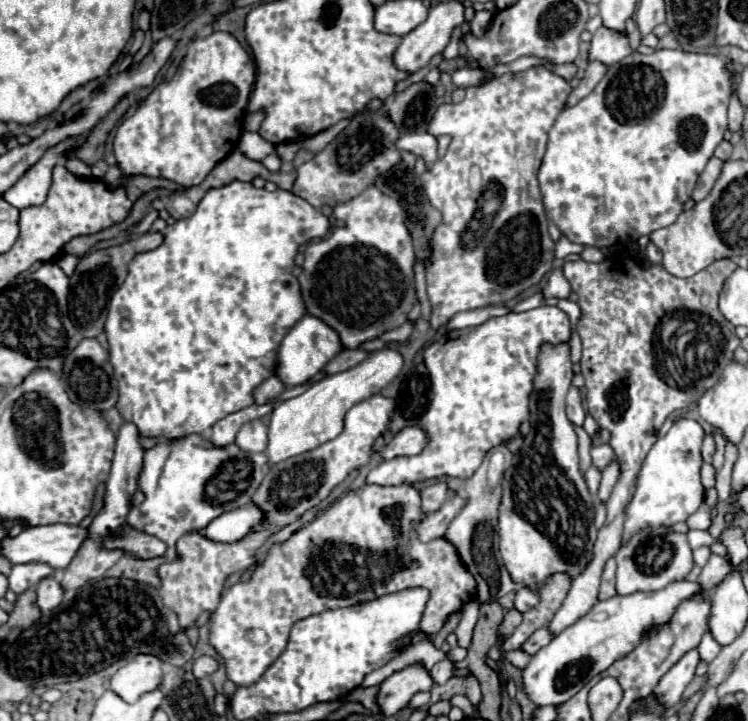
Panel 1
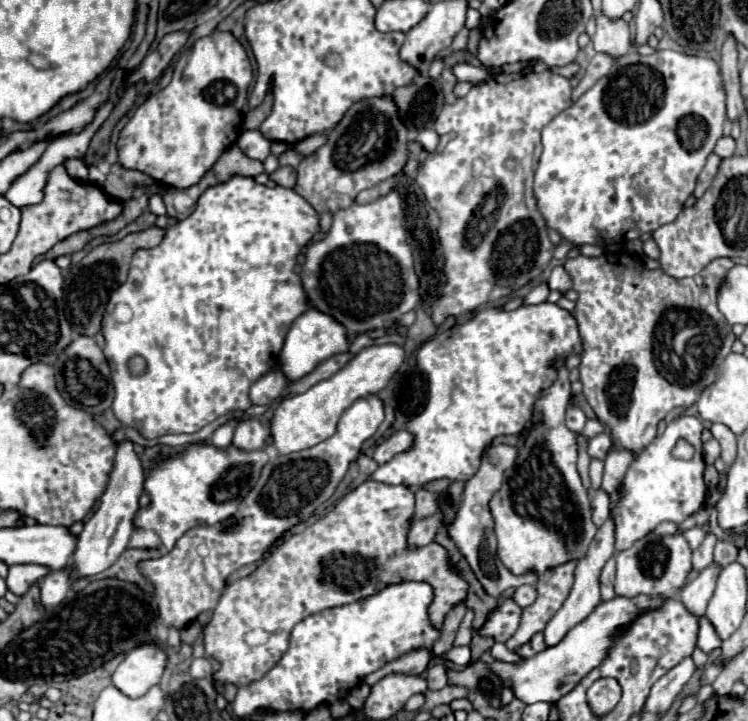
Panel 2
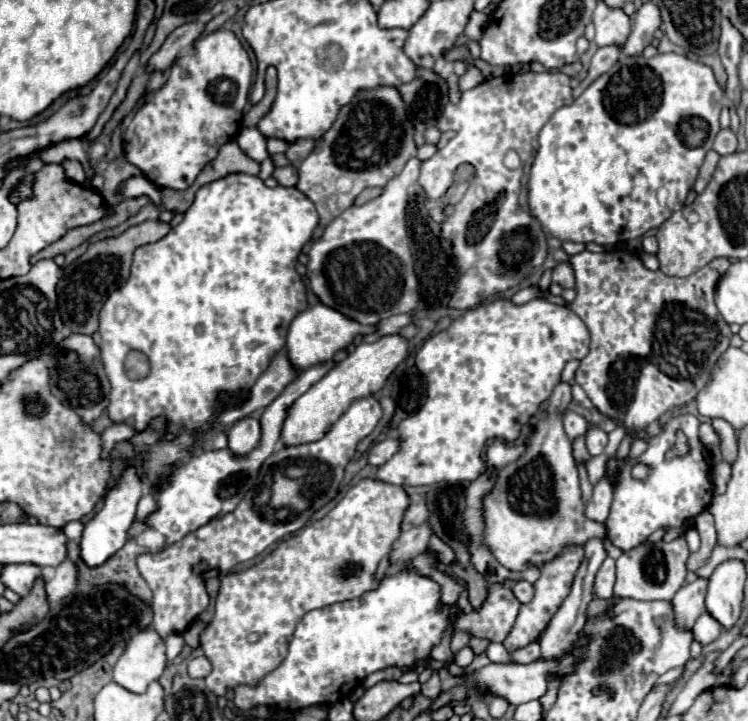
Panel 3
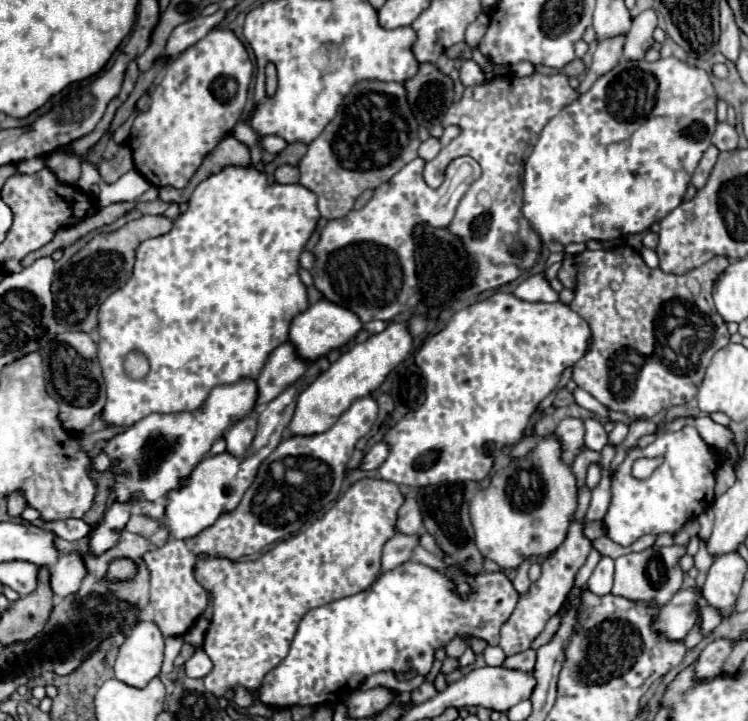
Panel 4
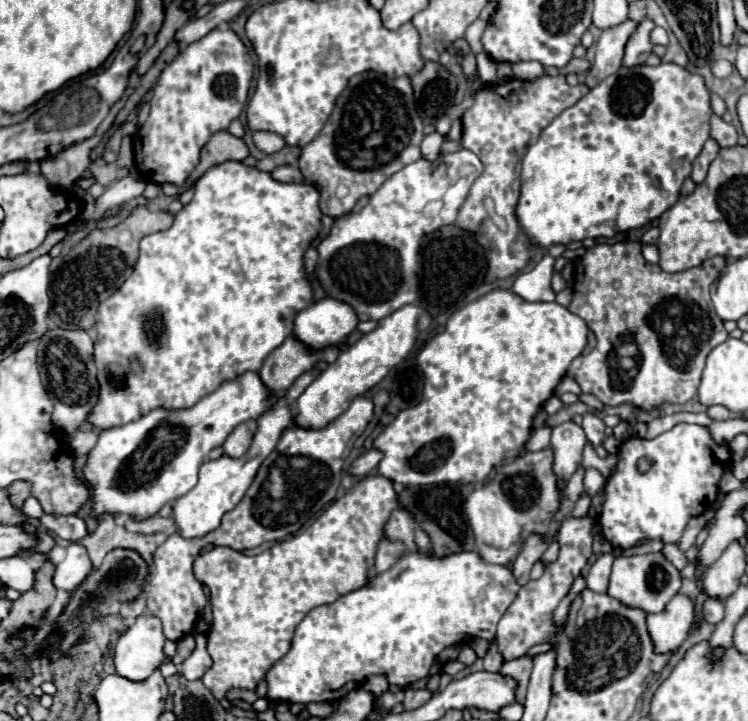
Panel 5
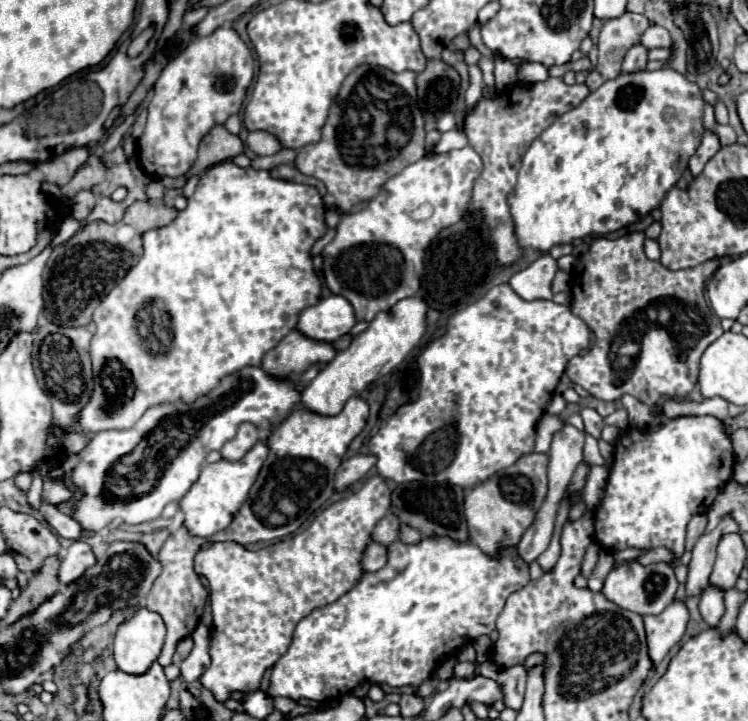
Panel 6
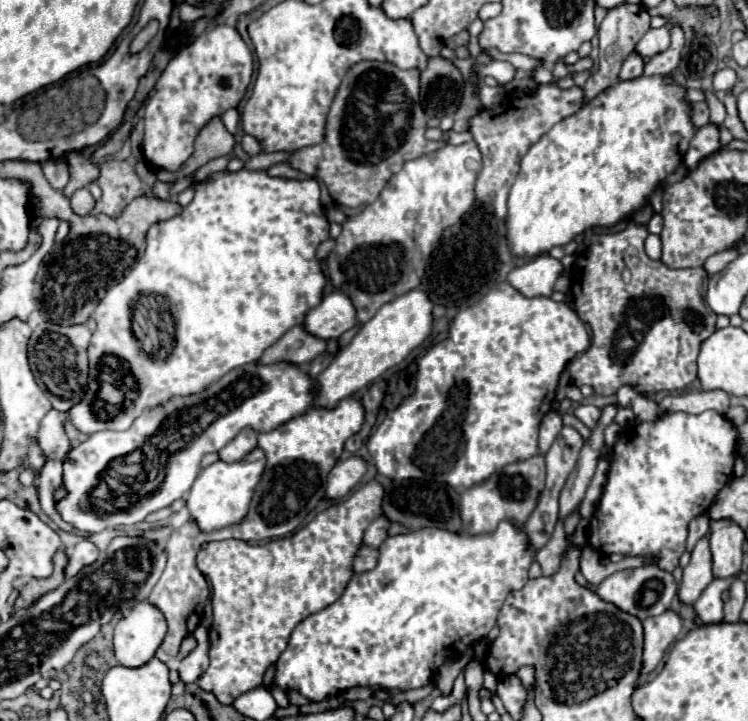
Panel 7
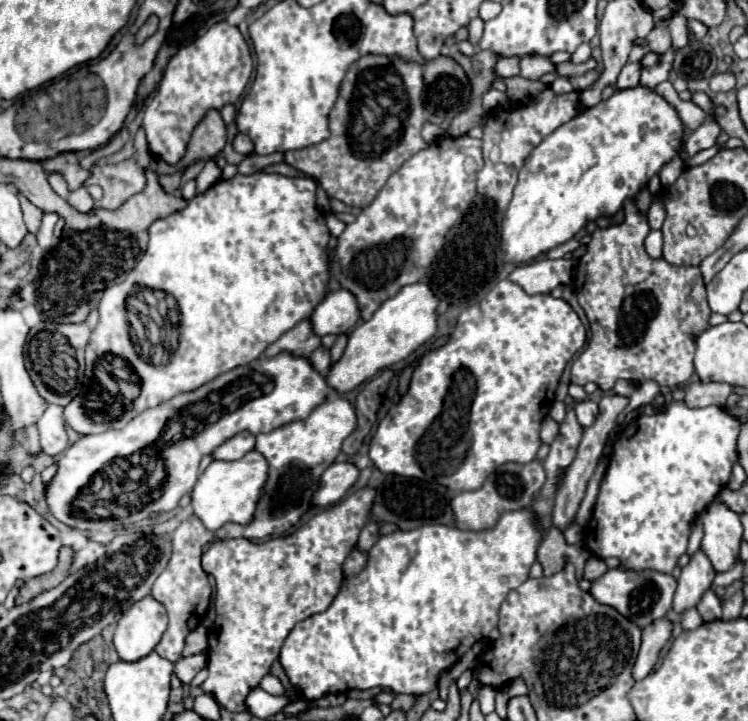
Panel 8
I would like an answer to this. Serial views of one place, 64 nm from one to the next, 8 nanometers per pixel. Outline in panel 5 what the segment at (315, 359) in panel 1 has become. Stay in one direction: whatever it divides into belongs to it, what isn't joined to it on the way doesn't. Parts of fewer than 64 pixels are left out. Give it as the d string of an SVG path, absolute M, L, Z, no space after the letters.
M324 298L296 314L294 336L308 348L318 350L340 344L356 328L358 318L342 300Z

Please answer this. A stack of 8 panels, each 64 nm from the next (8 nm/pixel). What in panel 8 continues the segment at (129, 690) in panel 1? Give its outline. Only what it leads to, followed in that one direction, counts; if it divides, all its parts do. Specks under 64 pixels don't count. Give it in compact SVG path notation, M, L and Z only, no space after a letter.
M152 596L134 602L118 620L114 646L120 660L136 662L150 654L168 626L166 608Z

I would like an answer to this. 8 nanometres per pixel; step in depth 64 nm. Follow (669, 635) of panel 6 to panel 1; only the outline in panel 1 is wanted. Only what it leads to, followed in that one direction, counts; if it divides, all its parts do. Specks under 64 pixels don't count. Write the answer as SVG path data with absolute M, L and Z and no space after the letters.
M712 556L710 560L708 560L708 564L702 568L702 574L698 576L698 584L700 584L700 588L702 588L702 598L704 600L708 600L710 598L710 594L708 592L712 592L714 590L714 586L728 574L728 570L730 570L730 562L728 560L724 560L724 558L720 558L720 556Z

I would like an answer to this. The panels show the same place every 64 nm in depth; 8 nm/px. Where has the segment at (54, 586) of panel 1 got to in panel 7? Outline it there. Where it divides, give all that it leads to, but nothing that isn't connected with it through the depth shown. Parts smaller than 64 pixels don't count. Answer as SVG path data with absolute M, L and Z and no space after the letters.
M82 540L78 542L70 552L68 552L68 566L66 566L66 578L72 578L76 576L86 564L94 564L98 560L98 554L100 550L88 542L88 540Z

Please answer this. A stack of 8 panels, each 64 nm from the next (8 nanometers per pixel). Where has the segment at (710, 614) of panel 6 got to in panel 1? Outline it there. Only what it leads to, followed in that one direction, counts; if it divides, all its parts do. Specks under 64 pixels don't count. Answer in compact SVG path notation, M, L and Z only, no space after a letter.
M706 630L706 632L704 632L704 636L702 636L702 642L698 644L700 658L702 658L702 660L706 660L706 662L712 662L712 660L716 658L716 654L720 652L720 648L722 648L722 646L712 638L710 630Z

